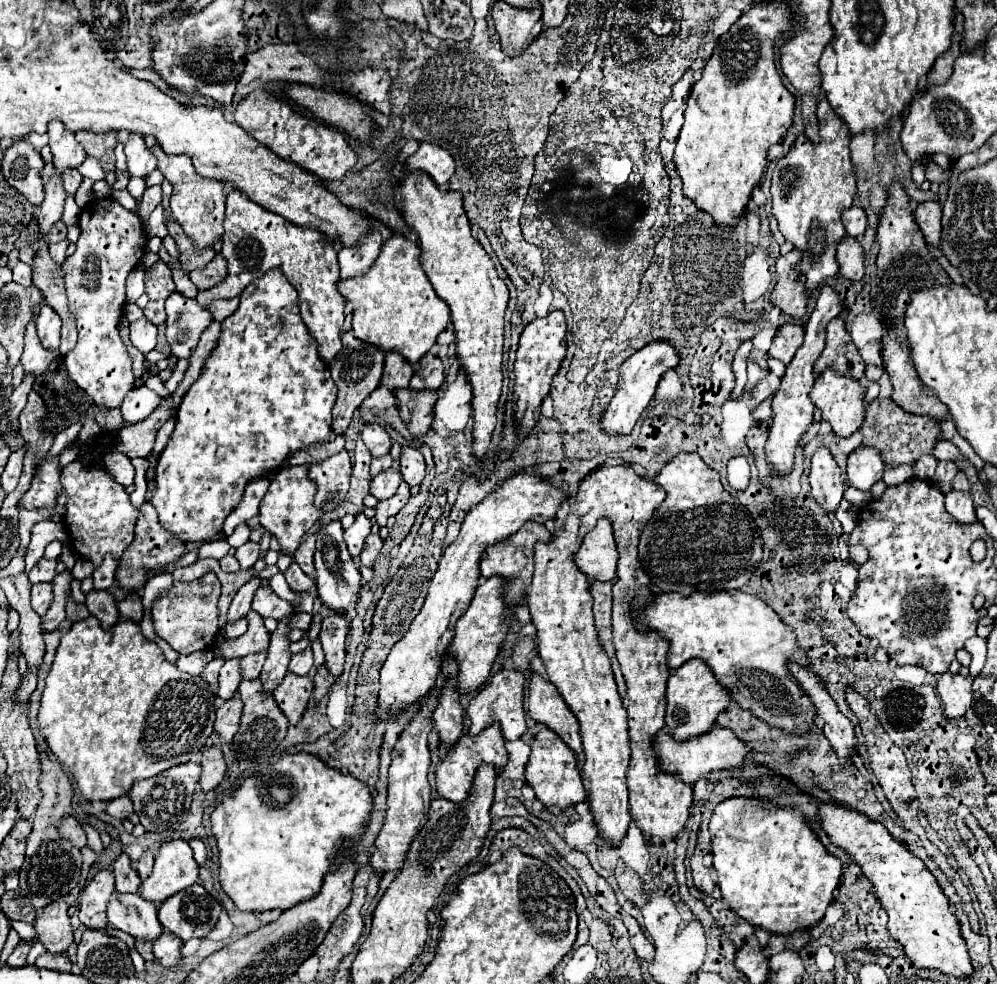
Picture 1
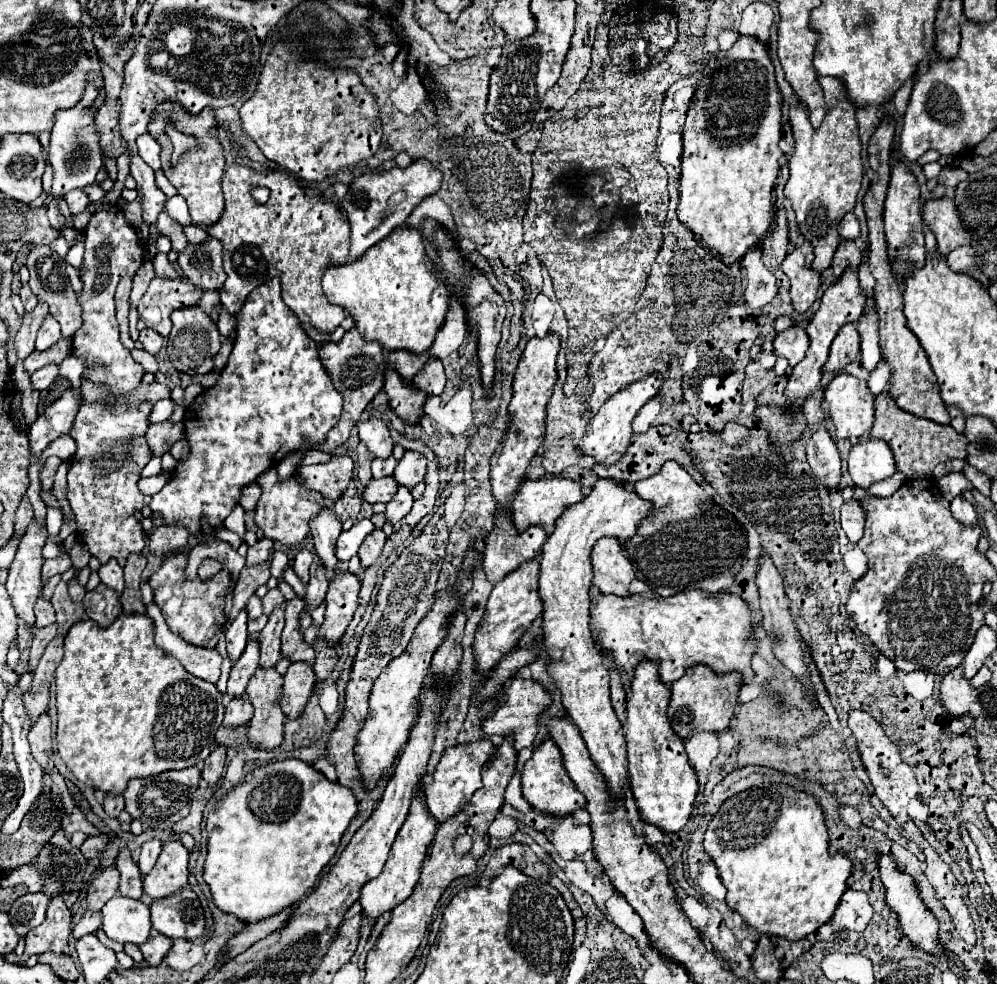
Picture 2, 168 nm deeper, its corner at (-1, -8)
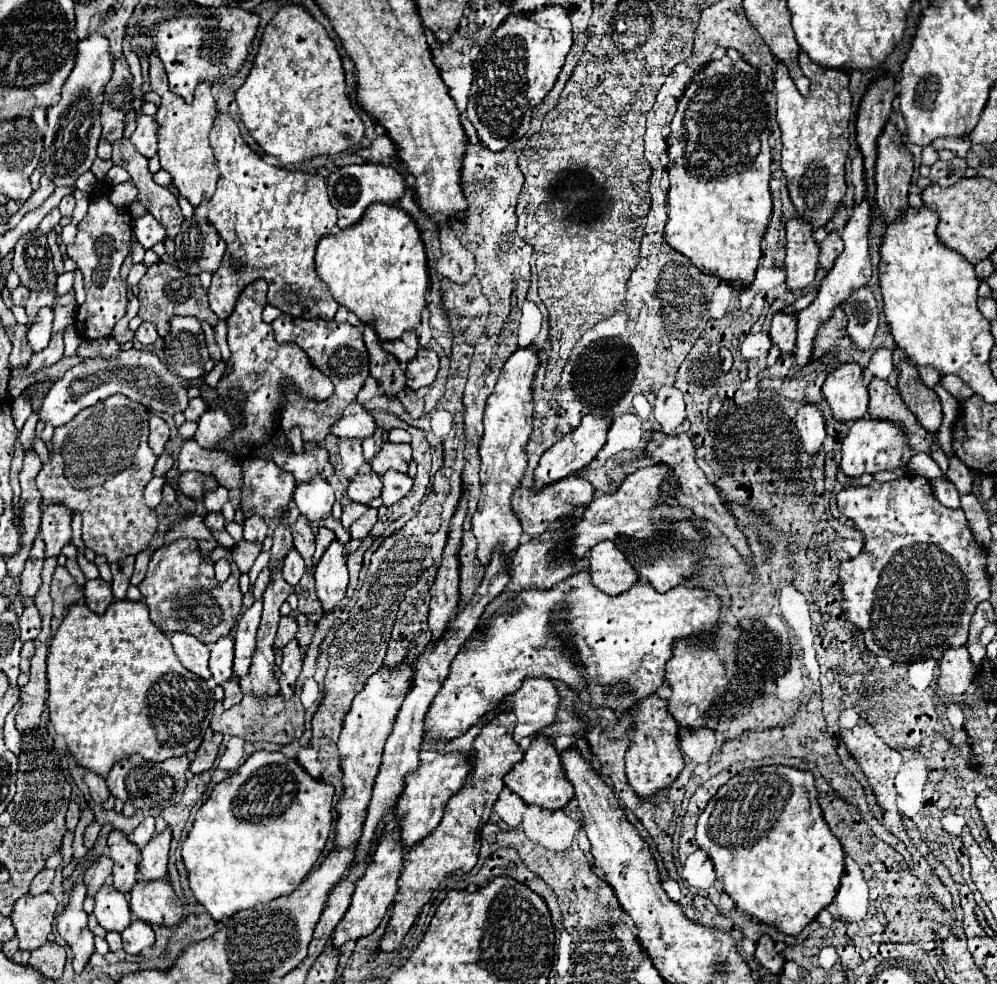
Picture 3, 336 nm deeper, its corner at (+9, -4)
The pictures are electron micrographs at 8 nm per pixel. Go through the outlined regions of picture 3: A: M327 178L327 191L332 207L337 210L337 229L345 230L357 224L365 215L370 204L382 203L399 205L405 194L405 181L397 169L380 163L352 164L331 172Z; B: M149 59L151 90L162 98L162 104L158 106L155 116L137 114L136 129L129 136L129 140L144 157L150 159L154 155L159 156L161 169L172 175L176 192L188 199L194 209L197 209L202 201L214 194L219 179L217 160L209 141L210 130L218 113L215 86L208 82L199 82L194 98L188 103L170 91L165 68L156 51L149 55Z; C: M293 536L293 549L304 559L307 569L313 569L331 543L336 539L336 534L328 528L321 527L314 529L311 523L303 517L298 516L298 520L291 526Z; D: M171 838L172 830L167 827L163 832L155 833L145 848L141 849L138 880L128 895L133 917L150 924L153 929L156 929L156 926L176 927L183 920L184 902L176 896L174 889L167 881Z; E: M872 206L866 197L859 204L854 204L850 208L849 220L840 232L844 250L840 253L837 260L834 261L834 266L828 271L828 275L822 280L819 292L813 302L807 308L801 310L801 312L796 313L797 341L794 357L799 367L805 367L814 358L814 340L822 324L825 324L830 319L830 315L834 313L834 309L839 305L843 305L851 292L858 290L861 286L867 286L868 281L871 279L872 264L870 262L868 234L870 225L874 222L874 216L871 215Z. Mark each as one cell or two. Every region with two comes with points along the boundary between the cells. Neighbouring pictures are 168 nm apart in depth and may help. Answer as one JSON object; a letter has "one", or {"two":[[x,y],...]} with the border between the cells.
{"A":"one","B":{"two":[[155,116],[154,118],[158,124],[157,154]]},"C":{"two":[[316,530],[314,532],[314,551],[312,554],[312,563],[314,565]]},"D":{"two":[[138,878],[140,877],[144,880],[166,879]]},"E":"one"}

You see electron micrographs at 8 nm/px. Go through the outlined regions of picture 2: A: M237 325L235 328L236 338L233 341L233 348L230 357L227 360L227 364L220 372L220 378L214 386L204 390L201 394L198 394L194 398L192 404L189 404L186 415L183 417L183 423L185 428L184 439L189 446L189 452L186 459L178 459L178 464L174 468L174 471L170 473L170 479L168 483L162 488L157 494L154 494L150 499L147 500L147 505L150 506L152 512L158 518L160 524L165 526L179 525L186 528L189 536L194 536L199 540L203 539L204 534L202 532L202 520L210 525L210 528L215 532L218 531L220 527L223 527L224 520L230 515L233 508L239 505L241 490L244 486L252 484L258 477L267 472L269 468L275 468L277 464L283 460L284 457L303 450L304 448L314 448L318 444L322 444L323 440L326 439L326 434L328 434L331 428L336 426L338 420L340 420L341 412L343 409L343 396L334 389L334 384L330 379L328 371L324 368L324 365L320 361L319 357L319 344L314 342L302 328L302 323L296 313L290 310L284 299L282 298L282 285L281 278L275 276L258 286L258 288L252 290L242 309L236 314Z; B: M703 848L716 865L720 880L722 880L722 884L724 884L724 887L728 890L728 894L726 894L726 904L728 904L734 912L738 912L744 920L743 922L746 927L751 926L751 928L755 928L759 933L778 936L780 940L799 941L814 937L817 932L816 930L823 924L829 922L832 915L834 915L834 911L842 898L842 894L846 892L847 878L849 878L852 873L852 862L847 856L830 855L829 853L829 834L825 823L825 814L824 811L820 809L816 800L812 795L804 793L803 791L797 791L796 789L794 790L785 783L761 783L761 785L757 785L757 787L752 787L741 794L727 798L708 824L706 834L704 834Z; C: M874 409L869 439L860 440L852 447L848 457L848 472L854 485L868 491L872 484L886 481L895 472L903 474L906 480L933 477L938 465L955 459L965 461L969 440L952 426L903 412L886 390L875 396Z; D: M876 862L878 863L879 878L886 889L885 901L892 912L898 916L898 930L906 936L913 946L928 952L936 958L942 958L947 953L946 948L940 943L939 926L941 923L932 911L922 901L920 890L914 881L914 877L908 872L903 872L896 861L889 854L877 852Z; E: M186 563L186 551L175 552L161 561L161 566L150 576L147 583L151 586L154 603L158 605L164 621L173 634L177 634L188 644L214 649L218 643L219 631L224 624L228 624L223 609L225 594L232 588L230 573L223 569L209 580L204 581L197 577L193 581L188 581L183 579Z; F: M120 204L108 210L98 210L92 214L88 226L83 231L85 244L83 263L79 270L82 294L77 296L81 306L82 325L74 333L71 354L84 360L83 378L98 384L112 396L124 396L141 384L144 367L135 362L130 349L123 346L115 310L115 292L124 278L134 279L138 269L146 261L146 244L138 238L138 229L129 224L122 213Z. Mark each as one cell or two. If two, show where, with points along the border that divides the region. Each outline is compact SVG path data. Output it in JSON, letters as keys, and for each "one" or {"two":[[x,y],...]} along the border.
{"A":"one","B":"one","C":{"two":[[869,439],[881,439],[887,445],[893,456],[897,471]]},"D":"one","E":"one","F":"one"}

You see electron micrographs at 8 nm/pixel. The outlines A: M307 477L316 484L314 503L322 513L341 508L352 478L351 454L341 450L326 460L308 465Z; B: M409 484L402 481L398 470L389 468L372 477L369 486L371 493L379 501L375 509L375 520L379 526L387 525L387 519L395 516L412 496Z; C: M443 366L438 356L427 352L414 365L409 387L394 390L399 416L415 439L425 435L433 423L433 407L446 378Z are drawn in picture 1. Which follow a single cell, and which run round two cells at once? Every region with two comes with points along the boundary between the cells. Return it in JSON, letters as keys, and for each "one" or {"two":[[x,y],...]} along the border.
{"A":"one","B":{"two":[[402,481],[393,493],[386,499],[379,501]]},"C":{"two":[[409,387],[412,389],[434,389],[438,391]]}}

